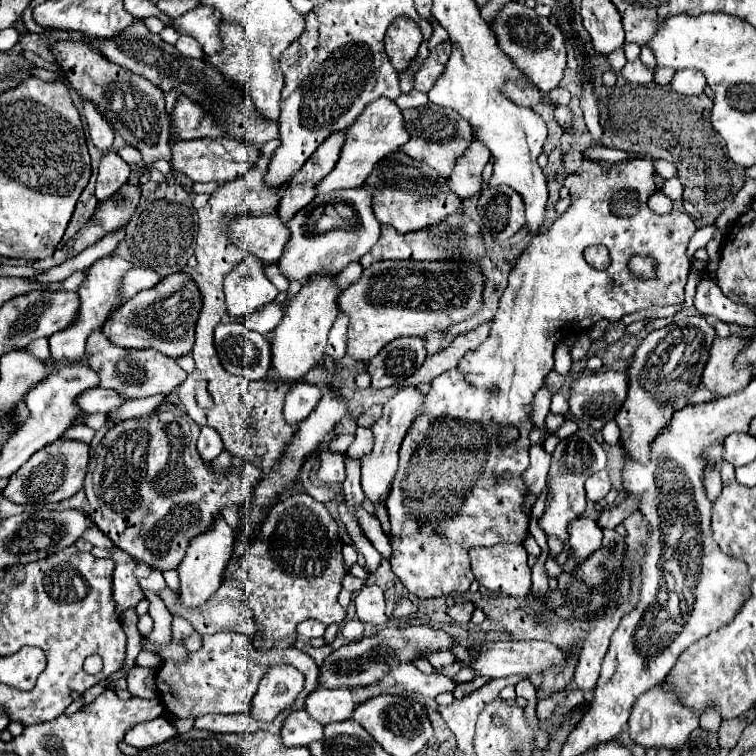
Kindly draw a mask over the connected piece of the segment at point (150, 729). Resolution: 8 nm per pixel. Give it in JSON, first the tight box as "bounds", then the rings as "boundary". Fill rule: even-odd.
{"bounds":[125,717,177,749],"boundary":[[[155,717],[151,721],[143,721],[133,725],[125,733],[125,741],[137,749],[147,749],[149,745],[157,745],[169,737],[175,737],[177,729],[165,717]]]}

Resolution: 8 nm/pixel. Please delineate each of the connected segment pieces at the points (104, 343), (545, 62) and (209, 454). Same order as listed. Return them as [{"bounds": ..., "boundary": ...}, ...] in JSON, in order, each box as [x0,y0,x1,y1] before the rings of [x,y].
[{"bounds":[87,329,187,399],"boundary":[[[95,329],[91,337],[87,339],[89,367],[99,375],[99,385],[107,389],[115,389],[125,399],[133,397],[149,397],[149,395],[169,395],[175,387],[179,387],[187,373],[175,363],[175,359],[155,351],[155,349],[123,349],[113,343],[109,343],[107,337],[103,337],[101,329]]]},{"bounds":[493,1,565,91],"boundary":[[[509,1],[501,7],[493,19],[493,33],[501,51],[511,59],[511,63],[525,73],[541,91],[551,91],[559,85],[565,71],[565,37],[561,29],[549,23],[547,17],[535,13],[521,1]]]},{"bounds":[197,427,223,463],"boundary":[[[201,427],[201,435],[199,435],[199,441],[197,441],[197,449],[199,449],[199,455],[205,463],[211,463],[221,451],[223,451],[223,445],[221,445],[221,437],[215,429],[209,429],[209,427]]]}]

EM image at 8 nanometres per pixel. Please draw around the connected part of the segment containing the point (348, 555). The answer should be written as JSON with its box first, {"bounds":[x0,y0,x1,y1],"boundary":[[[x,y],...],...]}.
{"bounds":[343,545,357,573],"boundary":[[[343,545],[343,565],[345,565],[345,573],[351,571],[351,567],[355,565],[357,561],[357,549],[353,545]]]}

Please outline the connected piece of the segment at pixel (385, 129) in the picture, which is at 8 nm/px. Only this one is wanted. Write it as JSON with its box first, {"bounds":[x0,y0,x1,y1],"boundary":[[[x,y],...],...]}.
{"bounds":[315,97,409,195],"boundary":[[[385,97],[373,101],[373,105],[369,105],[369,109],[365,109],[365,113],[361,113],[361,117],[357,117],[357,121],[349,127],[349,137],[341,149],[341,157],[335,169],[315,185],[317,195],[327,195],[339,189],[361,187],[365,177],[373,171],[373,165],[377,165],[377,161],[385,157],[385,153],[399,151],[405,141],[409,141],[409,133],[403,127],[401,109]]]}

